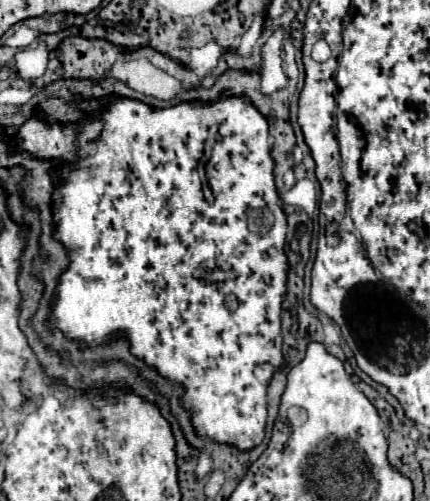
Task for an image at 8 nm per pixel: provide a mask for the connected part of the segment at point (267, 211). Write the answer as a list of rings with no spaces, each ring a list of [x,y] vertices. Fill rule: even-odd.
[[[221,97],[221,99],[219,99],[219,101],[217,101],[217,103],[213,103],[213,105],[203,105],[203,103],[181,103],[181,105],[175,105],[175,107],[169,107],[169,109],[161,109],[161,111],[155,111],[155,109],[151,109],[151,107],[147,107],[147,105],[143,105],[143,103],[139,103],[139,101],[129,101],[129,99],[111,99],[111,101],[109,101],[109,109],[107,109],[107,111],[105,111],[105,115],[103,115],[103,122],[102,122],[102,117],[101,117],[101,116],[100,116],[100,117],[97,117],[97,118],[95,118],[95,119],[87,119],[87,122],[83,122],[83,123],[82,123],[82,124],[81,124],[81,125],[78,125],[78,126],[77,126],[77,127],[76,127],[76,125],[75,125],[75,123],[69,123],[69,127],[61,127],[61,125],[45,125],[45,123],[43,123],[43,121],[41,121],[41,119],[39,119],[39,117],[35,117],[35,119],[29,119],[29,121],[27,121],[27,123],[25,123],[25,125],[23,125],[23,127],[21,127],[21,129],[19,129],[19,139],[21,139],[21,145],[19,145],[19,149],[25,149],[25,151],[29,151],[29,155],[35,155],[35,157],[49,157],[49,159],[51,159],[51,157],[57,157],[57,159],[63,159],[63,161],[67,161],[67,163],[65,163],[65,167],[63,167],[63,171],[61,171],[61,173],[59,173],[59,177],[61,177],[61,181],[63,181],[63,183],[61,183],[61,185],[57,185],[57,187],[55,187],[55,193],[53,193],[53,199],[55,199],[55,221],[57,221],[57,231],[55,231],[55,237],[57,237],[57,239],[59,239],[59,241],[61,241],[61,243],[63,243],[63,245],[65,245],[65,247],[67,247],[67,251],[69,251],[69,253],[71,253],[71,265],[69,265],[69,271],[67,271],[67,273],[63,273],[63,277],[61,277],[61,281],[59,281],[59,285],[57,285],[57,305],[55,305],[55,309],[53,309],[53,321],[51,321],[51,323],[53,323],[53,325],[55,325],[55,327],[59,327],[59,329],[61,329],[61,331],[63,331],[63,333],[65,333],[65,335],[67,335],[67,337],[71,337],[71,339],[77,339],[77,341],[81,341],[81,343],[105,343],[105,341],[107,341],[107,339],[111,339],[111,337],[113,337],[113,335],[117,335],[117,333],[125,333],[125,335],[127,335],[127,339],[129,339],[129,341],[131,341],[131,353],[133,353],[133,355],[137,355],[137,357],[139,357],[139,359],[143,359],[143,361],[145,361],[145,363],[147,363],[147,365],[151,365],[151,367],[155,367],[155,369],[157,369],[157,371],[159,371],[159,373],[161,373],[161,375],[163,375],[163,377],[167,377],[167,379],[169,379],[169,381],[175,381],[175,383],[181,383],[181,385],[185,385],[185,395],[183,395],[183,397],[181,397],[181,401],[183,401],[183,405],[185,405],[185,407],[187,407],[187,409],[189,409],[189,411],[191,411],[191,415],[193,415],[193,425],[195,425],[195,429],[197,429],[197,433],[199,433],[199,435],[205,435],[205,437],[209,437],[209,439],[215,439],[215,441],[219,441],[219,443],[229,443],[229,445],[235,445],[235,447],[237,447],[237,449],[241,449],[241,451],[247,451],[247,449],[251,449],[251,447],[255,447],[255,445],[259,445],[259,443],[261,443],[261,441],[263,441],[263,437],[265,437],[265,421],[267,421],[267,417],[268,417],[268,411],[267,411],[267,386],[268,386],[268,384],[263,384],[263,383],[261,383],[261,382],[260,382],[260,381],[257,381],[257,377],[255,377],[255,373],[253,373],[253,371],[255,371],[255,365],[257,365],[257,363],[271,363],[271,365],[272,365],[272,366],[273,366],[273,367],[274,367],[274,368],[275,368],[275,369],[276,369],[276,370],[278,370],[278,369],[279,369],[279,365],[281,365],[281,363],[283,363],[283,355],[281,355],[281,299],[283,299],[283,295],[285,295],[285,275],[287,275],[287,259],[285,259],[285,251],[283,251],[283,243],[285,243],[285,229],[287,229],[287,219],[285,219],[285,213],[283,213],[283,209],[281,209],[281,201],[279,201],[279,197],[277,197],[277,191],[275,191],[275,181],[273,181],[273,159],[271,159],[271,155],[269,155],[269,151],[271,151],[271,145],[269,145],[269,133],[267,133],[267,129],[269,129],[269,125],[267,125],[267,119],[265,119],[265,117],[263,117],[263,115],[261,115],[261,113],[259,113],[259,111],[257,111],[257,109],[255,109],[255,107],[253,107],[253,105],[247,105],[247,103],[245,103],[245,99],[241,99],[241,97],[231,97],[231,99],[227,99],[227,97]],[[211,125],[217,125],[217,141],[215,141],[215,145],[213,145],[213,153],[211,153],[211,159],[209,159],[209,163],[207,163],[207,181],[209,181],[209,187],[211,187],[211,191],[213,191],[213,195],[215,195],[215,203],[213,203],[213,205],[209,205],[209,203],[207,203],[207,201],[205,201],[205,197],[203,197],[203,191],[201,191],[201,181],[199,181],[199,173],[197,173],[197,161],[199,161],[199,159],[201,159],[201,155],[203,155],[203,149],[205,149],[205,139],[207,139],[207,131],[209,131],[209,127],[211,127]],[[215,269],[229,269],[229,271],[235,271],[235,277],[233,277],[233,279],[225,279],[225,281],[207,281],[207,279],[203,279],[203,277],[205,277],[205,275],[209,275],[209,273],[213,273],[213,271],[215,271]],[[229,293],[233,293],[233,295],[235,295],[235,297],[237,297],[237,303],[239,303],[239,305],[237,305],[237,309],[235,309],[235,311],[229,311],[229,309],[227,309],[227,307],[225,307],[225,297],[227,297],[227,295],[229,295]]]

